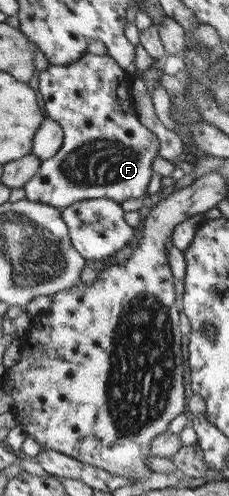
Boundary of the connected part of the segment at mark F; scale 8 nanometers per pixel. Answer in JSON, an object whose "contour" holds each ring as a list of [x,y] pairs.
{"contour":[[[84,54],[68,65],[48,65],[38,74],[38,92],[44,112],[62,129],[60,150],[39,165],[37,173],[21,187],[25,199],[47,204],[61,210],[73,202],[91,198],[107,198],[116,202],[142,197],[152,176],[152,159],[158,156],[156,135],[142,126],[129,94],[129,72],[117,66],[110,56]]]}

